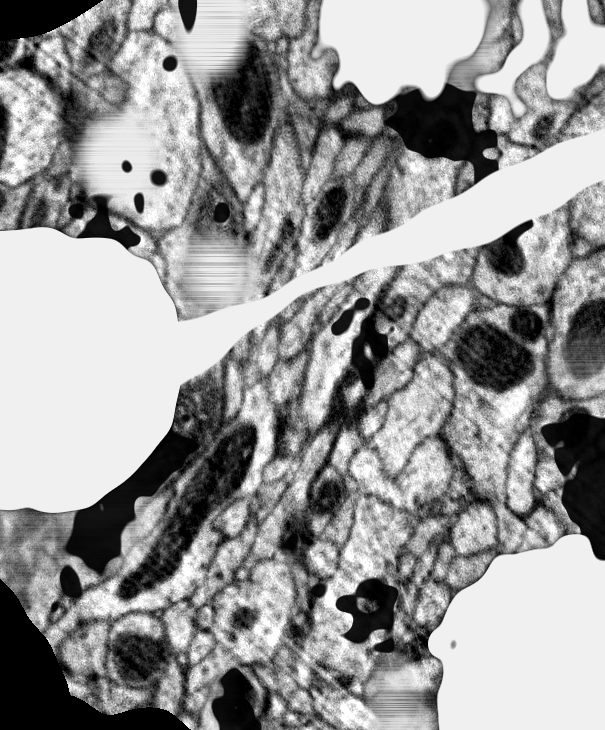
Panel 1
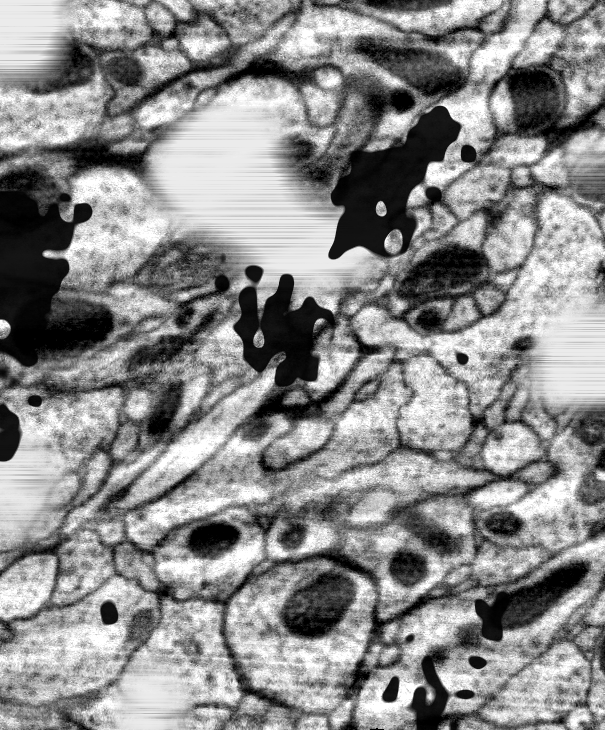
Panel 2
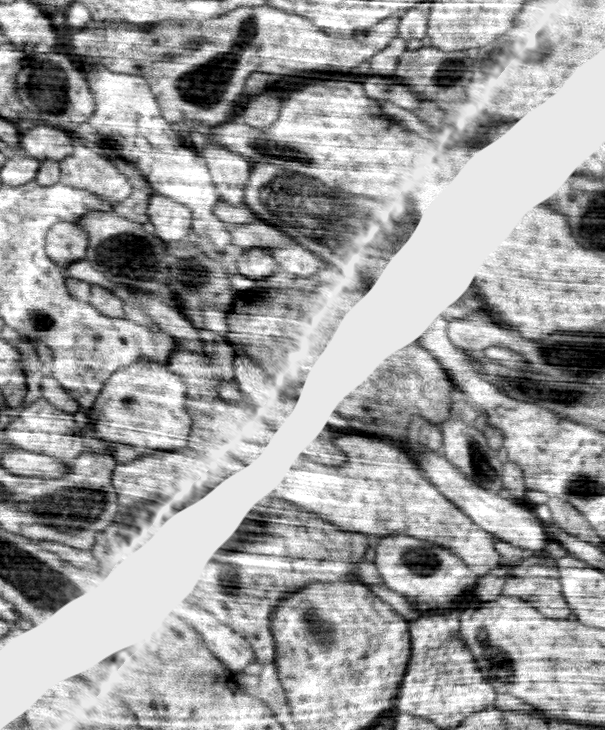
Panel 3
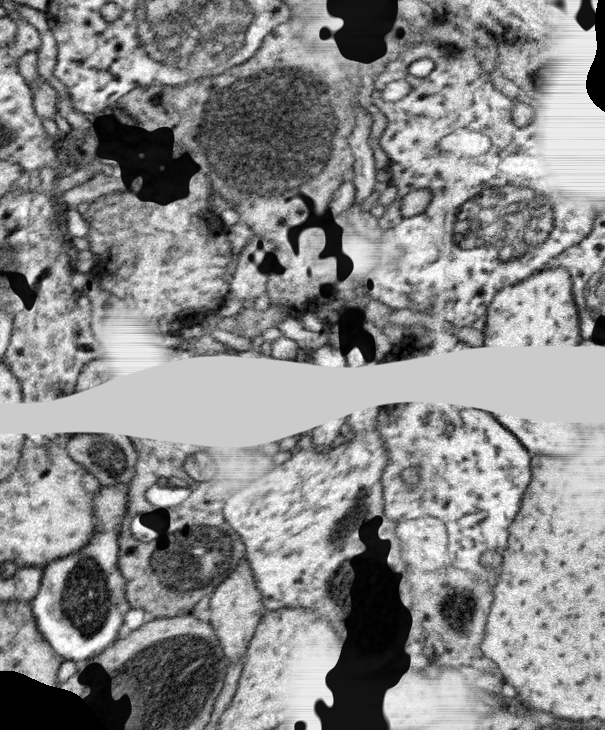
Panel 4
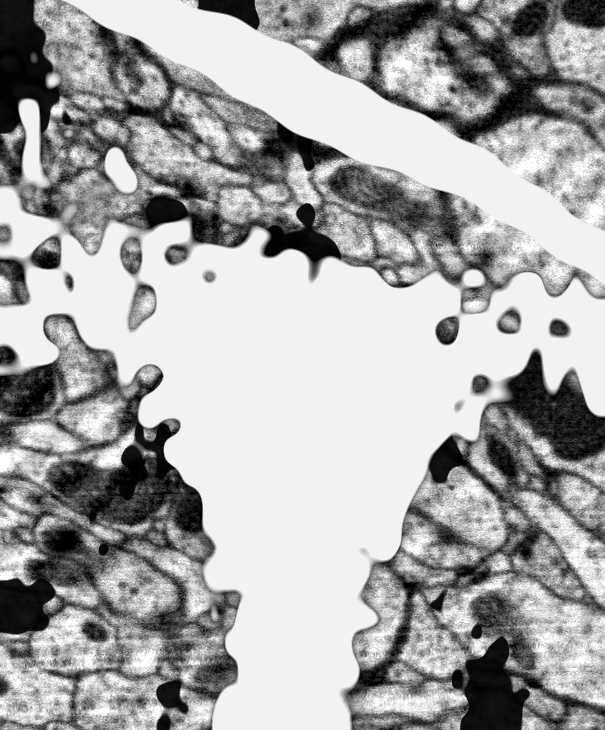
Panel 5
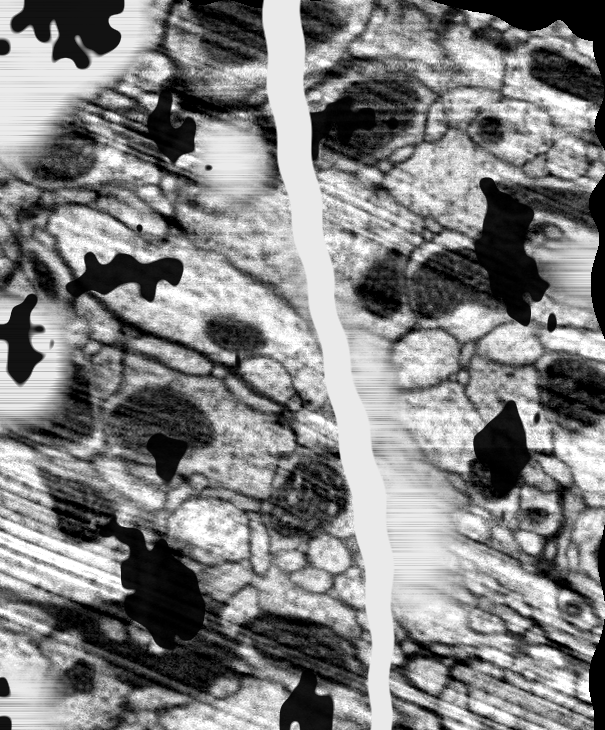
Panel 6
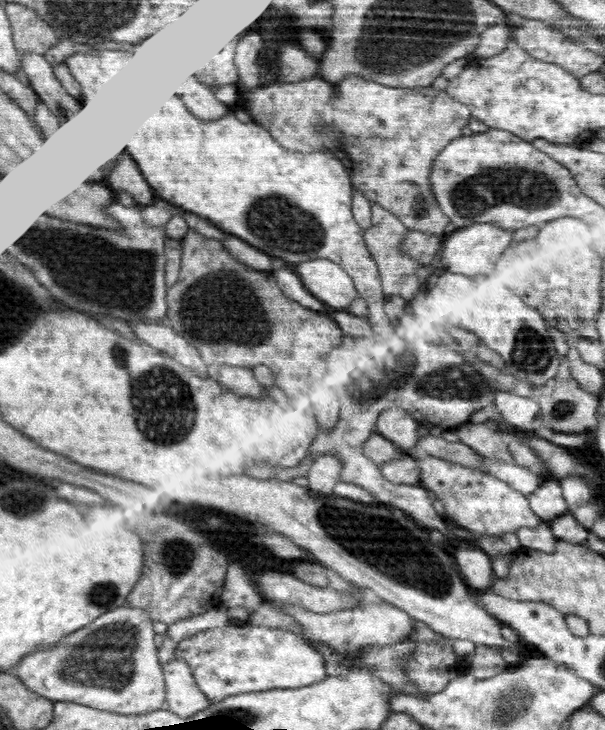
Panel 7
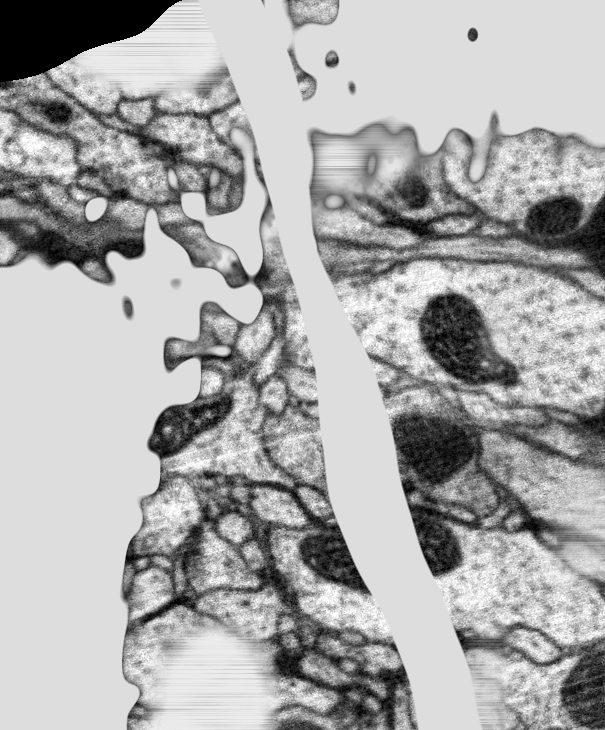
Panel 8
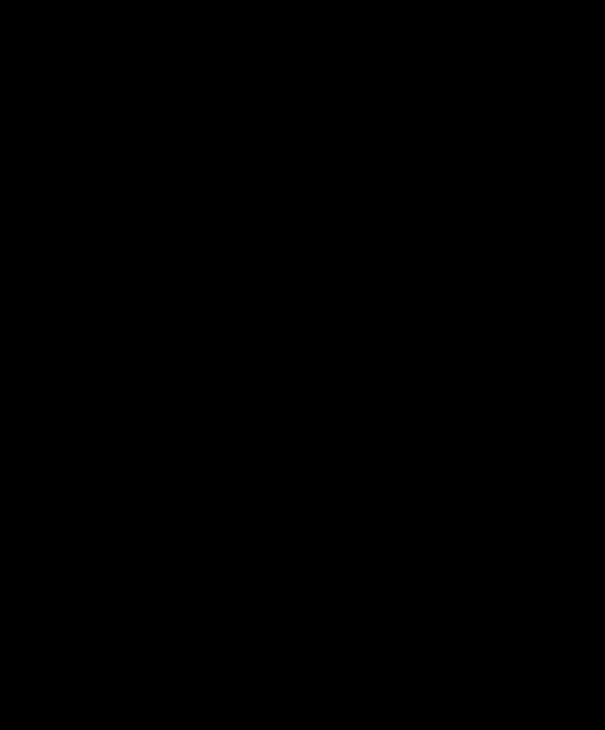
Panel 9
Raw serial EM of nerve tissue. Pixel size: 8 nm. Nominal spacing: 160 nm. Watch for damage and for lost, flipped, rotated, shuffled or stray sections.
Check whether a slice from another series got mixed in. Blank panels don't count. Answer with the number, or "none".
4

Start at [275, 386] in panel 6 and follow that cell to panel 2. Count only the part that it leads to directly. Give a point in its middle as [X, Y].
[309, 435]

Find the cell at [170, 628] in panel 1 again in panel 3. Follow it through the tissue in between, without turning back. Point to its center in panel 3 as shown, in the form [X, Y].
[46, 142]

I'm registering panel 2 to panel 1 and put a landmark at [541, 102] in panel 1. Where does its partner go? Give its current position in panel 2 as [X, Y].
[122, 614]

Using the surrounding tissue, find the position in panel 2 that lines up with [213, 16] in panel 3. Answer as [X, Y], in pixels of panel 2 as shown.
[366, 29]

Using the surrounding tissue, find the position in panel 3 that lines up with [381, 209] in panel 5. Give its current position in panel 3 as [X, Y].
[316, 230]

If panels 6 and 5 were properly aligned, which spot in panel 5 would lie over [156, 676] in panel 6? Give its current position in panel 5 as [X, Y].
[431, 40]

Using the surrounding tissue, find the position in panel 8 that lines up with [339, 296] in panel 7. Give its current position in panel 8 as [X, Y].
[271, 500]

